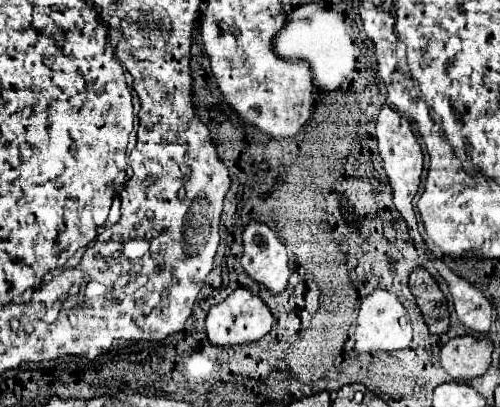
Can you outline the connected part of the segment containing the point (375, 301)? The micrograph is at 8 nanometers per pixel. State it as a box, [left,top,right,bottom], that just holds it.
[354,289,412,353]

